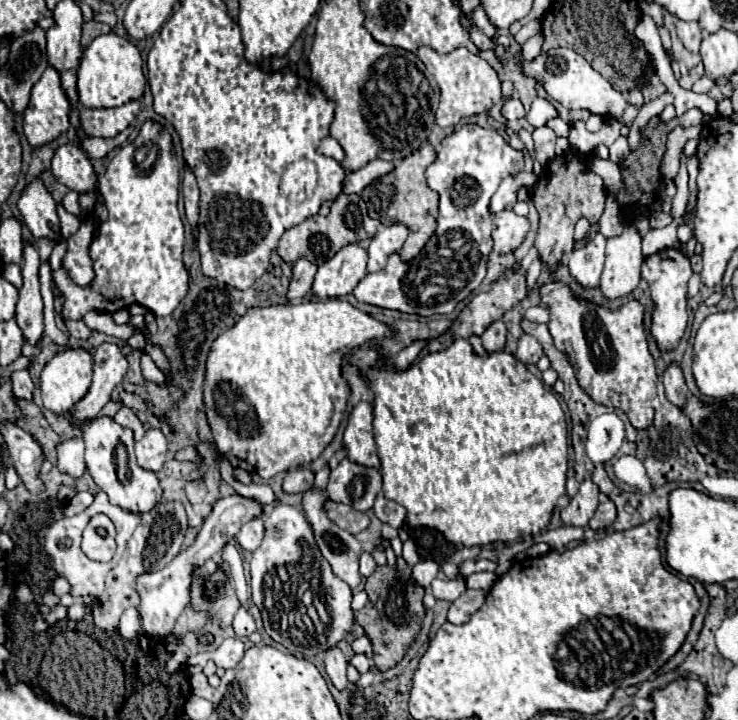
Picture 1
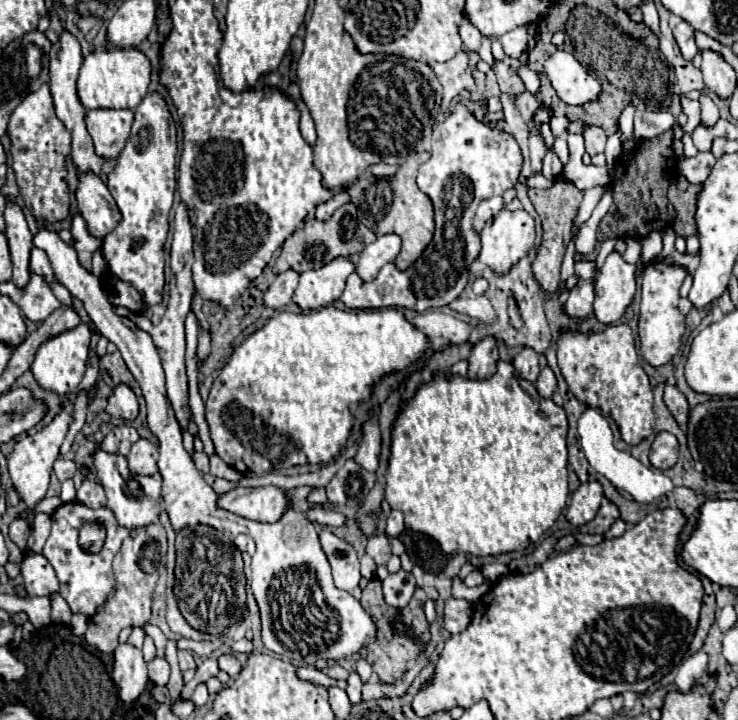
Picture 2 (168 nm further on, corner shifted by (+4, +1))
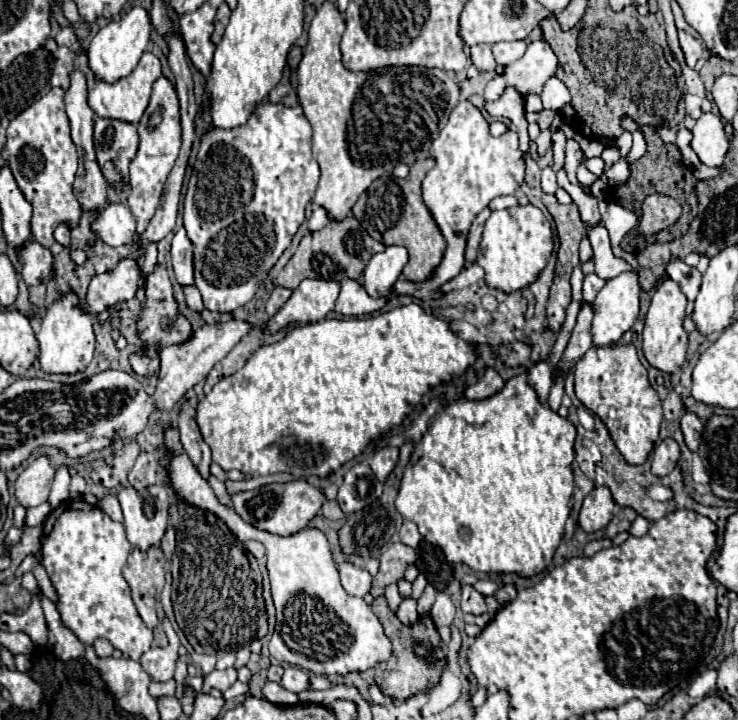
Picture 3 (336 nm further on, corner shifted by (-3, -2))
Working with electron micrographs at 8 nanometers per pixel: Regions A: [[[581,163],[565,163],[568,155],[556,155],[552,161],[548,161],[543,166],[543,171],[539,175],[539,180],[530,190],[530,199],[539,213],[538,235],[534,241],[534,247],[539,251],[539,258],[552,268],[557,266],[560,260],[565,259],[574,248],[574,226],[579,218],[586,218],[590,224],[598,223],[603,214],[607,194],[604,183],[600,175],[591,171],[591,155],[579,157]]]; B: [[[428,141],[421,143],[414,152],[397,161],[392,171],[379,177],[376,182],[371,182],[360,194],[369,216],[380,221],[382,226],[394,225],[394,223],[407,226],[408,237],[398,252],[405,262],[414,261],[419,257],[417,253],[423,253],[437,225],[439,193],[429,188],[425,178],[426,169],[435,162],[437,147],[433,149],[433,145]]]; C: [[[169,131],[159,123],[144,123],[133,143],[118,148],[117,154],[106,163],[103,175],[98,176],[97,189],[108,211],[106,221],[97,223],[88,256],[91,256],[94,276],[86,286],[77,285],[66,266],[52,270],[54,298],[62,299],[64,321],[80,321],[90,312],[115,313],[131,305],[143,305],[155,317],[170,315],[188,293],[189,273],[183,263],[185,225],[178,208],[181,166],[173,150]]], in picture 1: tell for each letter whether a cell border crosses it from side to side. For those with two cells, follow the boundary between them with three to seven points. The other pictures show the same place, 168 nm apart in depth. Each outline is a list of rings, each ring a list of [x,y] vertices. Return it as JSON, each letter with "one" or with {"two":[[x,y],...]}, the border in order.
{"A":"one","B":"one","C":"one"}

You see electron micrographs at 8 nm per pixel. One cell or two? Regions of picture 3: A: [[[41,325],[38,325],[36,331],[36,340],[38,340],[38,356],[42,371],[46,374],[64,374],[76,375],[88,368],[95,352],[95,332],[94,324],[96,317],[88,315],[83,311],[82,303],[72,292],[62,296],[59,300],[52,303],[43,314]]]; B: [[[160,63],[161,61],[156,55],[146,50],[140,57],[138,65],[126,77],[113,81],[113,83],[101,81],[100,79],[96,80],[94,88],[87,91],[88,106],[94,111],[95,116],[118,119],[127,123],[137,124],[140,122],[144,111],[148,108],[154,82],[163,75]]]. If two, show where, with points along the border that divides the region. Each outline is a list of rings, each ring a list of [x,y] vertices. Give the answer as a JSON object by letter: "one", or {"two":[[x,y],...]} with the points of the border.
{"A":"one","B":"one"}

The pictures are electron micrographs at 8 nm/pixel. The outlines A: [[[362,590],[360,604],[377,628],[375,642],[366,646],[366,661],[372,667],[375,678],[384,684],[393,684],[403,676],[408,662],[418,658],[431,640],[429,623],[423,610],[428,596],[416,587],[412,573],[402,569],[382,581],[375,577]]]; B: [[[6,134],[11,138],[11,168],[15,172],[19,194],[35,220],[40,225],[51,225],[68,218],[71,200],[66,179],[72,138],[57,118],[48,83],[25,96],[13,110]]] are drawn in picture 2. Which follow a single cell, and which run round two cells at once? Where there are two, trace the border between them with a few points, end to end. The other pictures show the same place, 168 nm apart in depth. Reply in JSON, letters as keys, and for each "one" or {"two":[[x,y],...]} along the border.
{"A":{"two":[[382,581],[381,591],[384,601],[400,609],[408,604],[417,588]]},"B":"one"}

